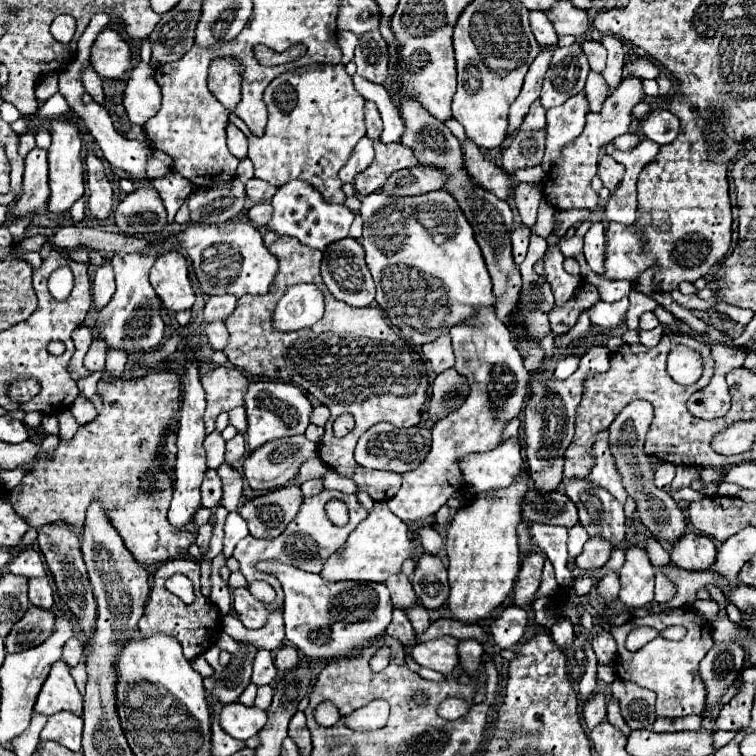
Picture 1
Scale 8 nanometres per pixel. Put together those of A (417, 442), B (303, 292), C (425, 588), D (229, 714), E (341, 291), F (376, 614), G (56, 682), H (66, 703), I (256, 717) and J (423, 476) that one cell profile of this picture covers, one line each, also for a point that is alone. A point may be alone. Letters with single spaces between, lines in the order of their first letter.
A
B
C
D I
E
F
G H
J

